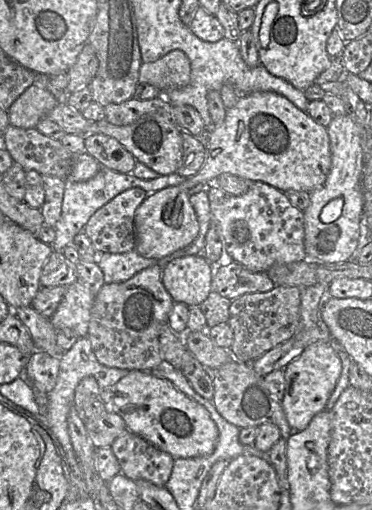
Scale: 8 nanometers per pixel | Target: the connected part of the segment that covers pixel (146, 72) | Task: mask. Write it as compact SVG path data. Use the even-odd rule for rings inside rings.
M175 49L154 62L143 62L139 70L139 83L154 85L165 92L188 85L190 74L189 58L182 50Z

